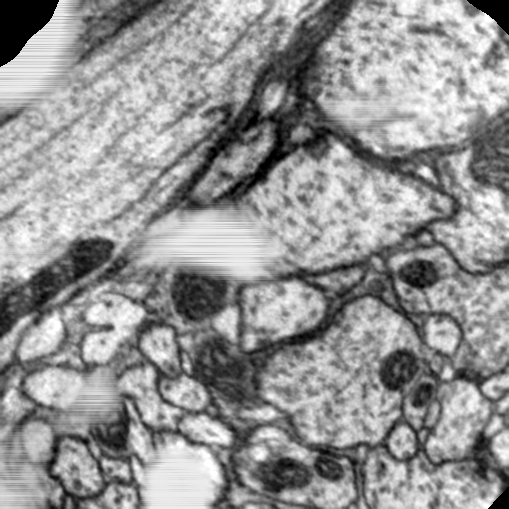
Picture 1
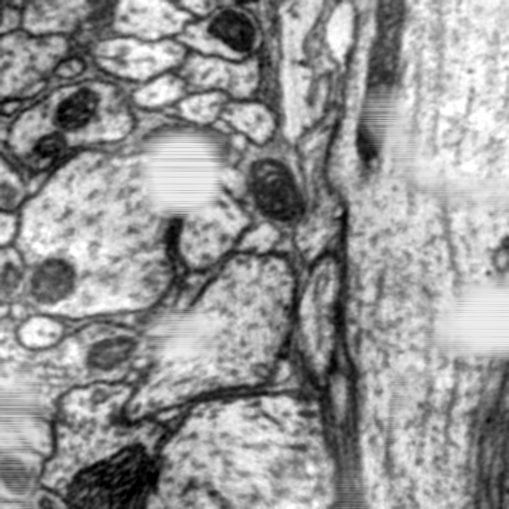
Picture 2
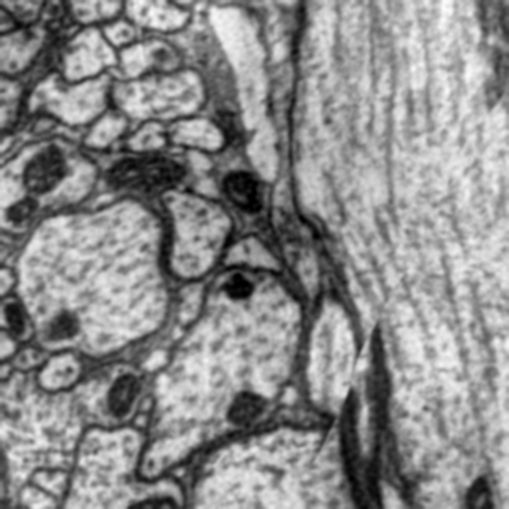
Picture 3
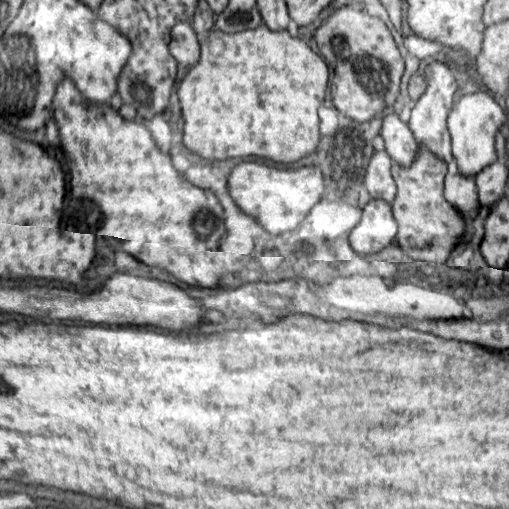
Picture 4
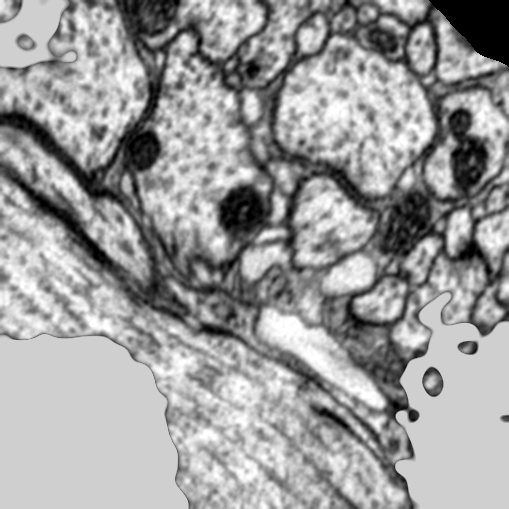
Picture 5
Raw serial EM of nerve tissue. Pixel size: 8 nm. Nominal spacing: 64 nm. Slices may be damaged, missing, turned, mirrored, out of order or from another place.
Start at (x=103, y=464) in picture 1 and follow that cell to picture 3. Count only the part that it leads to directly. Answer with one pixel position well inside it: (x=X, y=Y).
(x=121, y=33)

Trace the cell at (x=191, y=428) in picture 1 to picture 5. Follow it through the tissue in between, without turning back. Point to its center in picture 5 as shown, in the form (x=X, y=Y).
(x=458, y=234)

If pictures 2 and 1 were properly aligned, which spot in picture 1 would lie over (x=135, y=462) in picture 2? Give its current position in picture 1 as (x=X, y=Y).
(x=489, y=161)

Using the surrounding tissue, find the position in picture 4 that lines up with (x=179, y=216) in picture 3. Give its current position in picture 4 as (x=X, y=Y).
(x=290, y=183)

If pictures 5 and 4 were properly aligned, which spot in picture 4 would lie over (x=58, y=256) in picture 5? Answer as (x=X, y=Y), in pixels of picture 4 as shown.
(x=94, y=354)

